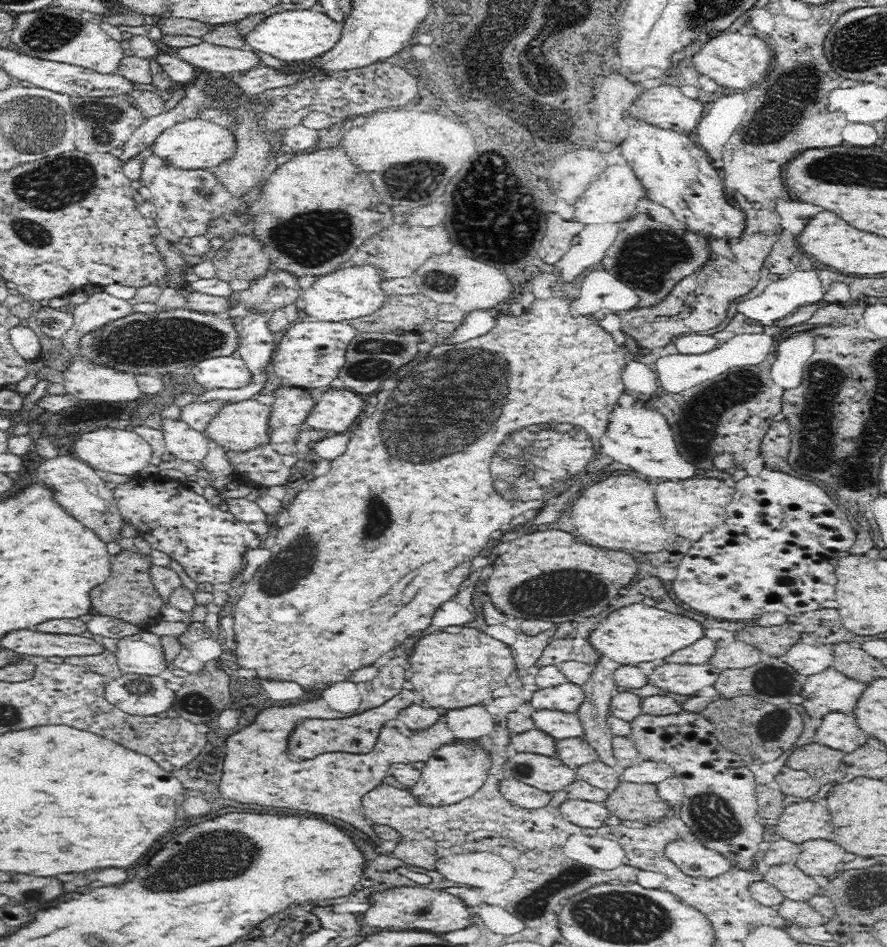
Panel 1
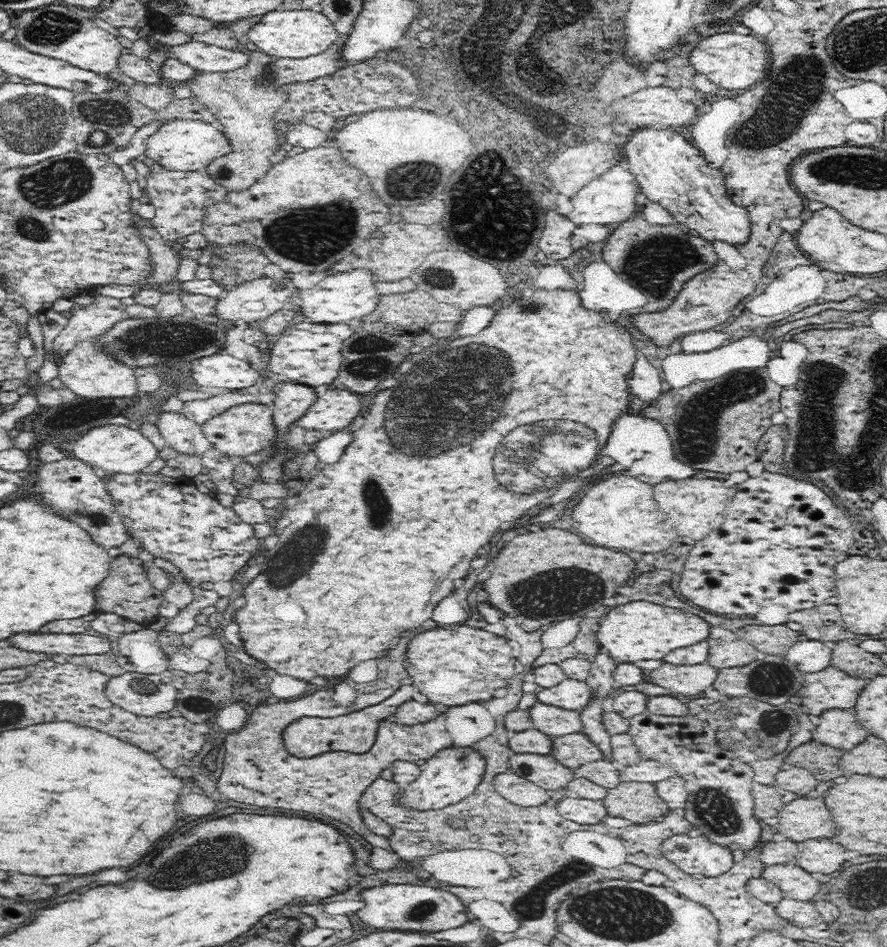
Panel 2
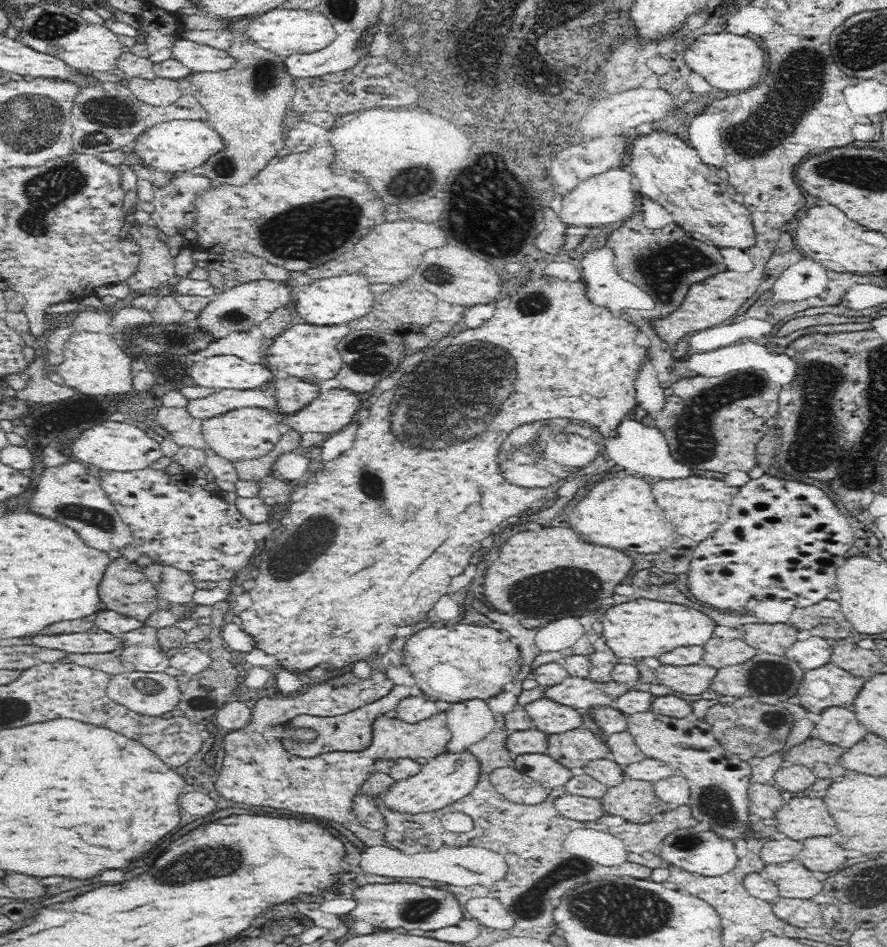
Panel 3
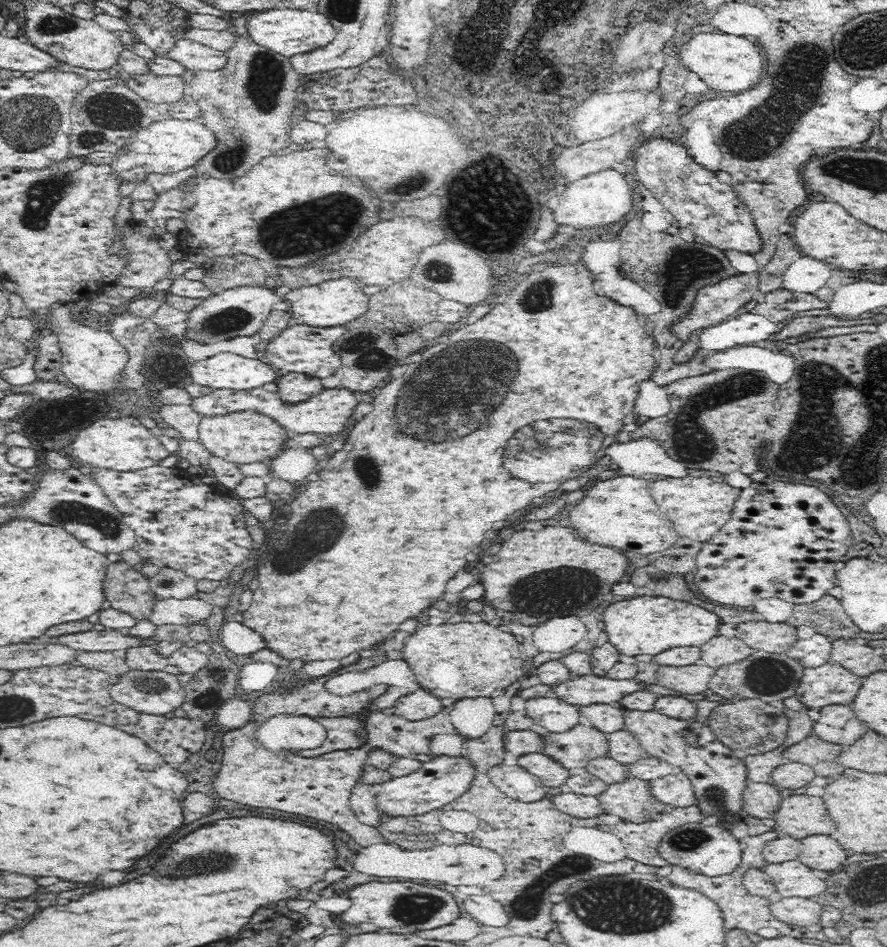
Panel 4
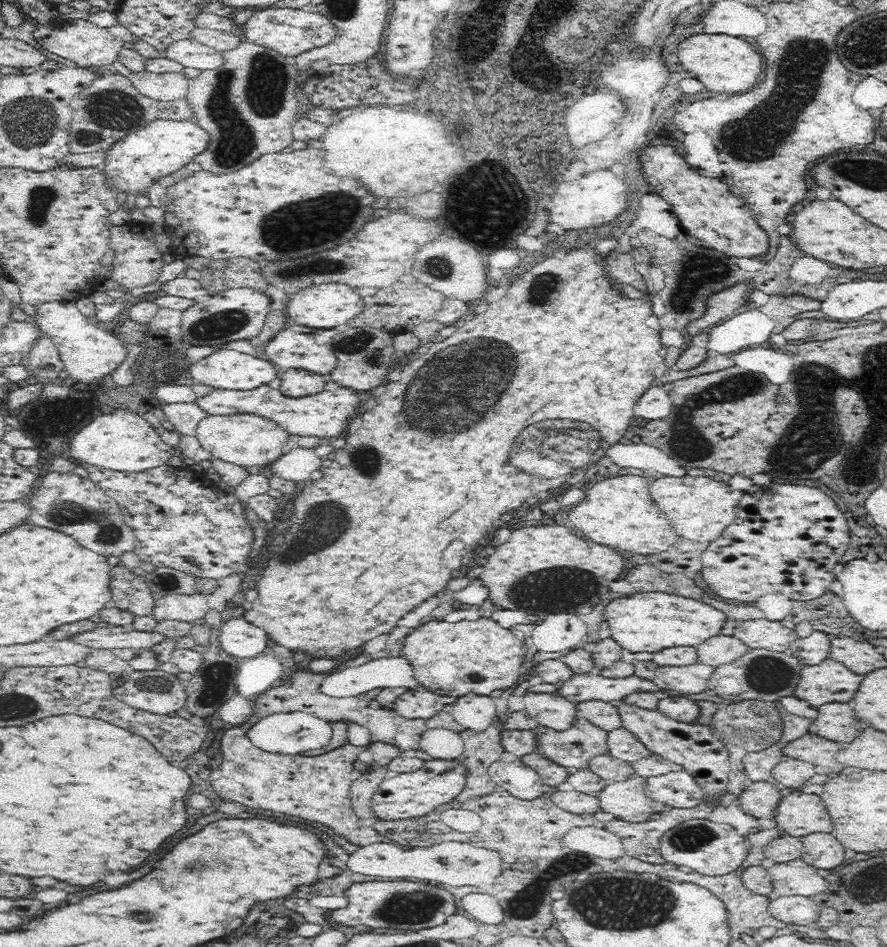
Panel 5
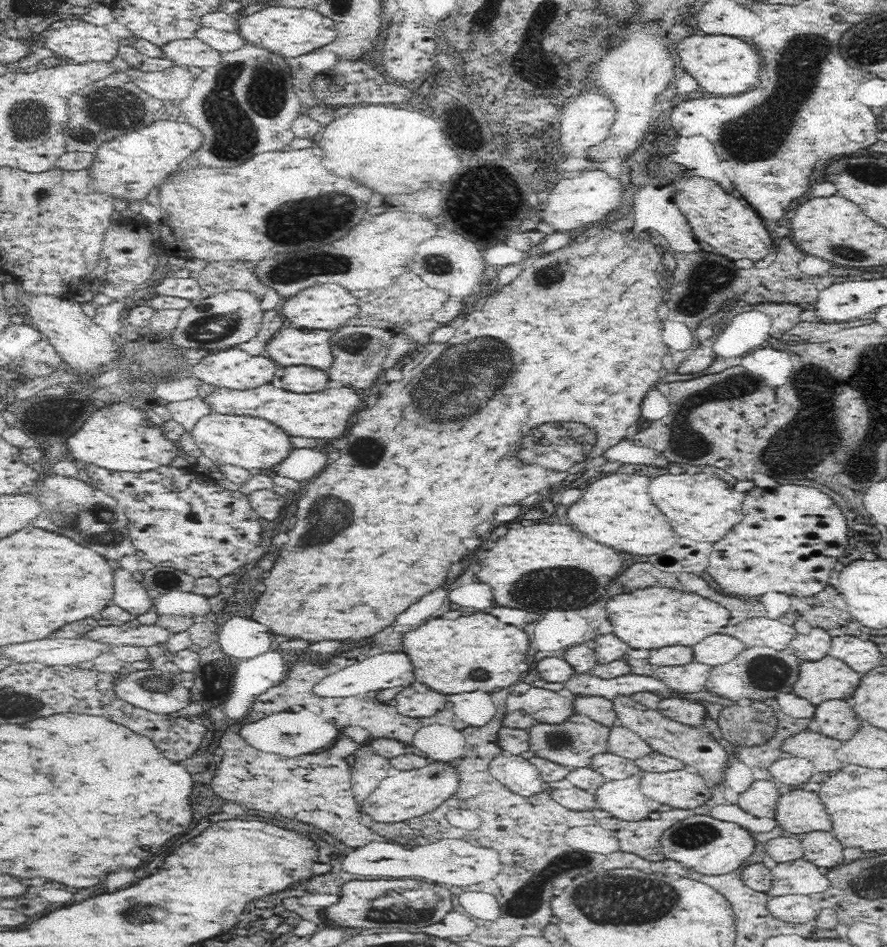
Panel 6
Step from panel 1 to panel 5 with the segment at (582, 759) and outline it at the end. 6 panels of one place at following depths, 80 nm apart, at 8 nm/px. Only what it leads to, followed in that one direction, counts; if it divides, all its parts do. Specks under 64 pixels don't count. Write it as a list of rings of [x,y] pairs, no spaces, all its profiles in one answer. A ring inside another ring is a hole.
[[[577,716],[572,720],[572,726],[564,730],[539,725],[534,728],[533,732],[535,734],[535,753],[570,770],[589,769],[589,762],[592,758],[610,753],[609,731],[592,724],[584,717]]]

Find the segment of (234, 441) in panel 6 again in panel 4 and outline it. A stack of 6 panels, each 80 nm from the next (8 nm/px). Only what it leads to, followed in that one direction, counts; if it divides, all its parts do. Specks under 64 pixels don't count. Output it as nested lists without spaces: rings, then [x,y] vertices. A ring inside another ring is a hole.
[[[256,412],[206,416],[200,421],[198,434],[210,454],[239,465],[269,463],[283,450],[282,442],[291,436],[276,421]]]

